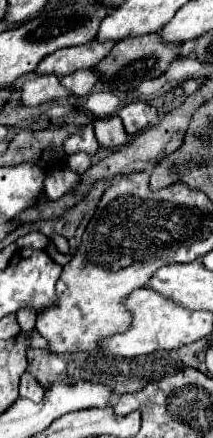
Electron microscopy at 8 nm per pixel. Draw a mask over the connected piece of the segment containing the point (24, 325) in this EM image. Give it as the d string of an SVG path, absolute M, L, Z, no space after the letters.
M21 309L16 313L16 318L22 331L31 331L35 328L37 314L33 310Z

